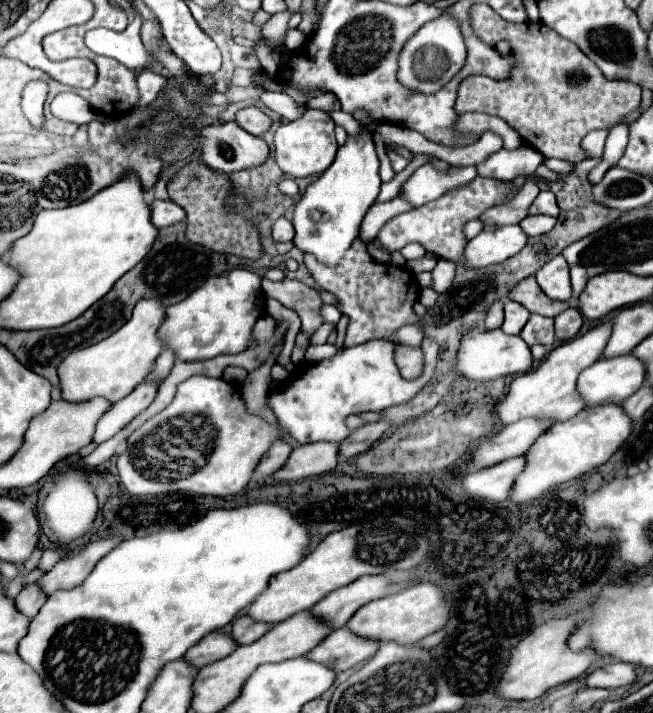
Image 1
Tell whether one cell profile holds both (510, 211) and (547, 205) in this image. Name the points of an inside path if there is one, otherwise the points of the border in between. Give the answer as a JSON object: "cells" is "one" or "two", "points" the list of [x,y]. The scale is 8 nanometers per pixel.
{"cells":"two","points":[[528,215],[527,212],[529,206],[531,206],[533,200],[537,198],[542,188]]}

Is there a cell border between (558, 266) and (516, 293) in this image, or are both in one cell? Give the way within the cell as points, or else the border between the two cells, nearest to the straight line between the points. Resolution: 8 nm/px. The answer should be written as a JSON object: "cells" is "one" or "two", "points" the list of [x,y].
{"cells":"two","points":[[536,275],[536,283],[539,284],[541,290],[543,290],[544,292],[544,295],[547,295],[549,298],[551,298],[551,300],[572,301]]}

